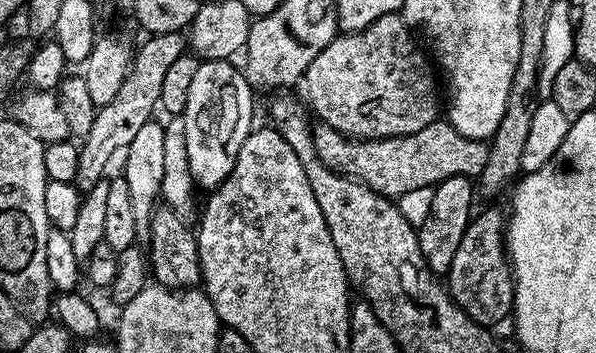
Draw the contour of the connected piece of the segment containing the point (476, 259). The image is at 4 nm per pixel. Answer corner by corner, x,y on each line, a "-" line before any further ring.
497,208
487,209
482,216
474,215
447,270
449,295
476,324
482,326
493,326
489,324
497,324
500,320
508,321
513,310
515,277
507,255
506,228
506,213

